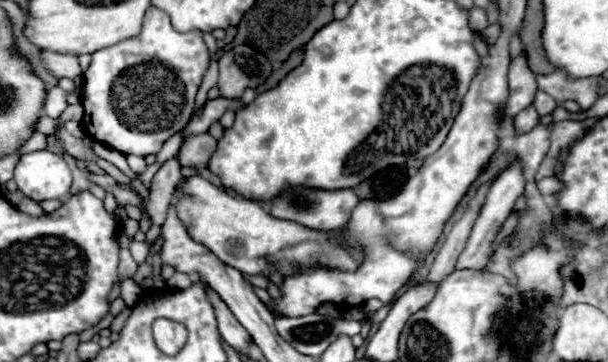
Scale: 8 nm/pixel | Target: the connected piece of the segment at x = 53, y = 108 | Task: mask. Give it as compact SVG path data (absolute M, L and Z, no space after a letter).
M59 86L47 90L47 98L45 98L45 112L47 112L47 116L59 118L65 108L67 108L67 92L63 92Z

